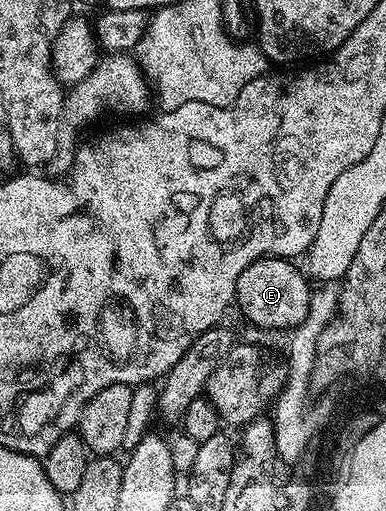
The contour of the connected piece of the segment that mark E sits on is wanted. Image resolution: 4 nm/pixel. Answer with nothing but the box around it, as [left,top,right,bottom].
[236,257,312,331]

